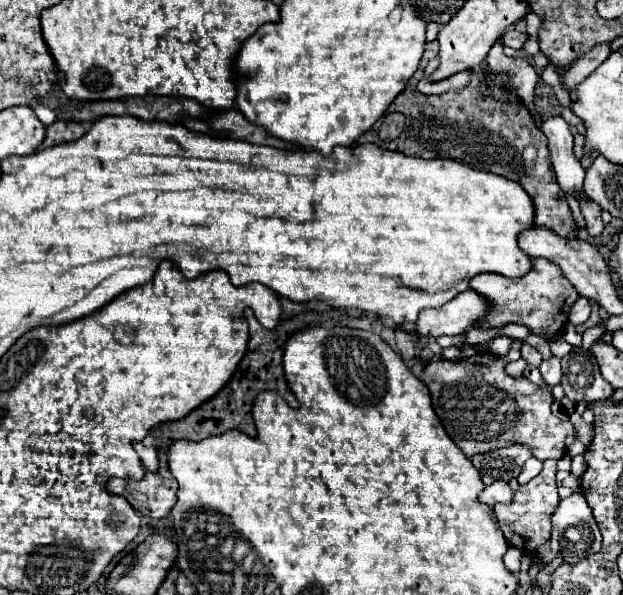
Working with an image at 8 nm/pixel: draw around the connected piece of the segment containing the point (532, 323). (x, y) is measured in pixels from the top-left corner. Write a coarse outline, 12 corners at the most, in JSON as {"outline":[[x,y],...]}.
{"outline":[[533,259],[519,279],[473,277],[481,329],[509,323],[555,339],[579,297],[557,265]]}

